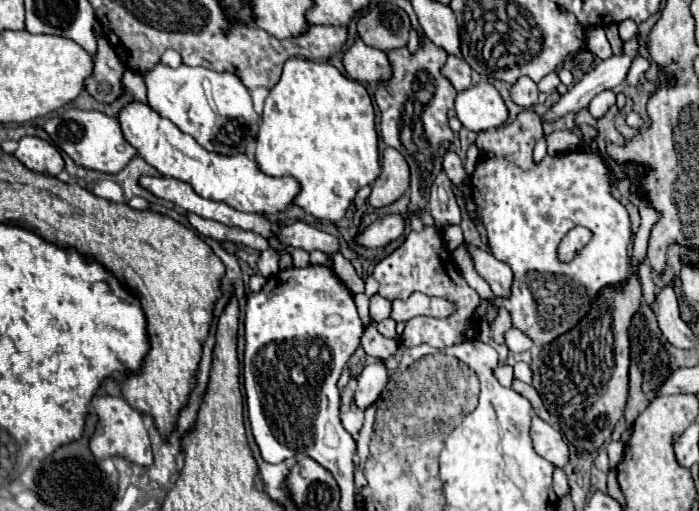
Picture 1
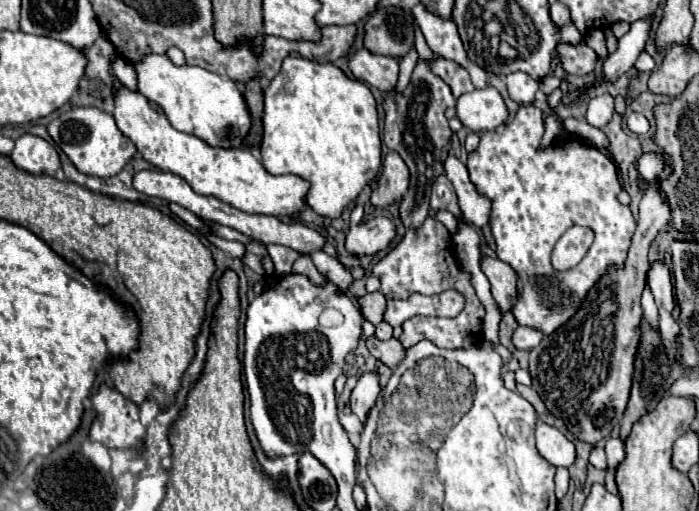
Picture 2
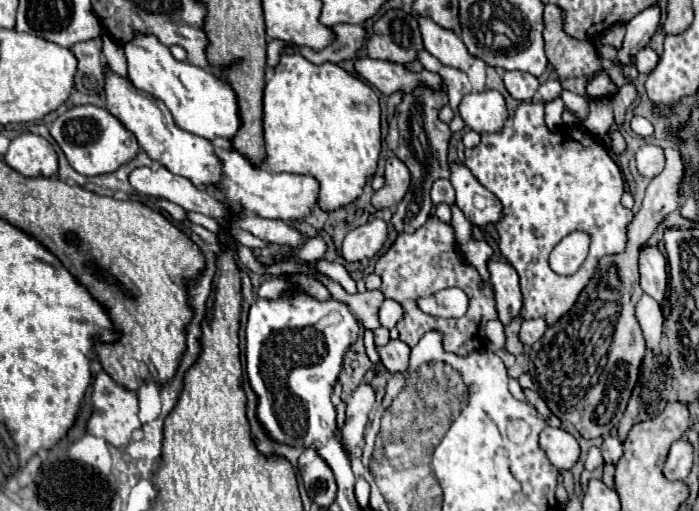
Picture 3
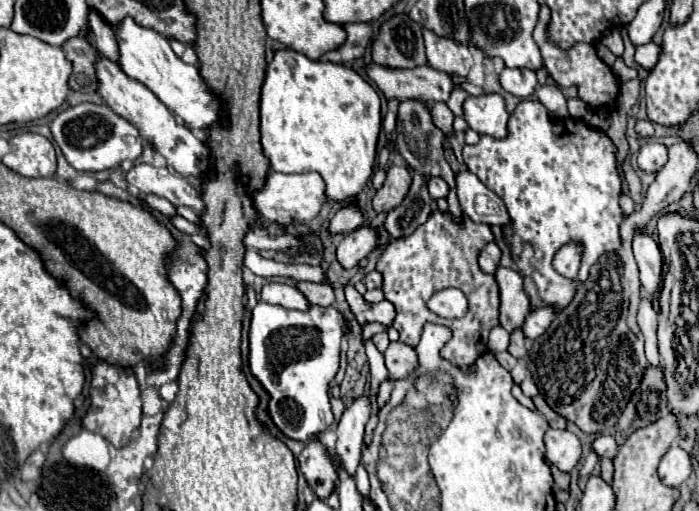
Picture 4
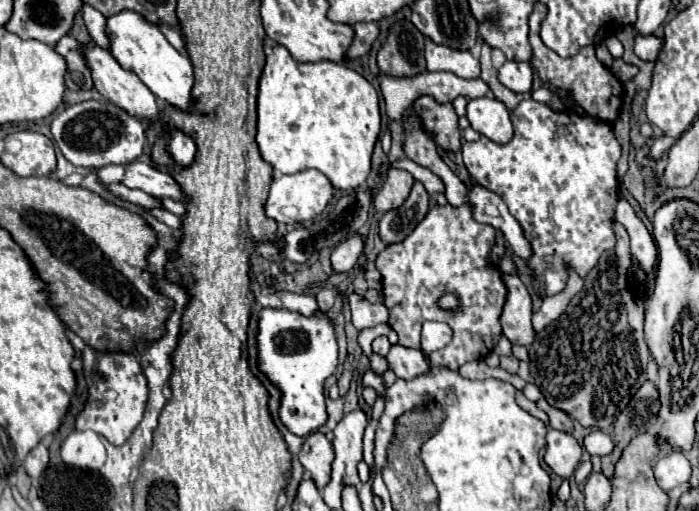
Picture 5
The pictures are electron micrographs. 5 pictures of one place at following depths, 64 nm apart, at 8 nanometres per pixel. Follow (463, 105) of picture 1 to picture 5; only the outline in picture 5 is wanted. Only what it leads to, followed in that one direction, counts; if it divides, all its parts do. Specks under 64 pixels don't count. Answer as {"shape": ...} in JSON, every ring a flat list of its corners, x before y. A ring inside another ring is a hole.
{"shape":[[484,96,484,98,468,100,466,118,478,134,488,136,498,144,504,144,512,138,514,128,512,128,508,110,498,98]]}

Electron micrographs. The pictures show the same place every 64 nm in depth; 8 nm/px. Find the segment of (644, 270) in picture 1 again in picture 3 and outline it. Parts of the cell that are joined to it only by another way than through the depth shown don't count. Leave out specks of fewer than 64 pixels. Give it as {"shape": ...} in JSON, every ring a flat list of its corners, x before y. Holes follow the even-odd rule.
{"shape":[[644,294,636,306,636,316,640,320,640,328,646,338,646,346,654,350,656,354,660,352,660,336,662,336,662,324,664,316,656,300,652,300,648,294]]}

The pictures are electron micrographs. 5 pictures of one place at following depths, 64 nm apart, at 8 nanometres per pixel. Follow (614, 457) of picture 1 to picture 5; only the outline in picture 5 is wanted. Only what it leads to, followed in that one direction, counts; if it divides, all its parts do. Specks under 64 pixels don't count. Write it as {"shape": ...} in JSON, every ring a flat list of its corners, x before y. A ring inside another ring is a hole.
{"shape":[[592,430,590,436,586,436,584,446,592,456,606,456,606,454,610,454,614,450,612,438,602,430]]}

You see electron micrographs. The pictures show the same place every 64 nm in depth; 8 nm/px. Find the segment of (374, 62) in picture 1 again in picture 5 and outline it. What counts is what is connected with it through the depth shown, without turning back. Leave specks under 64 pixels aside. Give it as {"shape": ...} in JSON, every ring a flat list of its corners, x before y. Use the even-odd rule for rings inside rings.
{"shape":[[384,72,378,74,378,80,380,80,380,90,382,90,382,96,386,100,386,114,390,120,396,120,396,122,402,122,404,120,404,108,410,108,414,100,418,100,420,96,432,96,436,102,450,102,454,100,456,96,466,96,466,98,482,98,488,94,488,84,484,84,480,78,474,78,474,80,464,80,464,78,458,78,456,74,452,72,422,72,422,74,416,74,416,76,388,76]]}

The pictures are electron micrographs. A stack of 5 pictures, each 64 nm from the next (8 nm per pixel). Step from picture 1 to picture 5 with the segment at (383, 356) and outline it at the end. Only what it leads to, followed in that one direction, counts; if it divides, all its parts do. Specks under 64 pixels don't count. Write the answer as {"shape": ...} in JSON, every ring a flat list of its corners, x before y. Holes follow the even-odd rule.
{"shape":[[394,344,390,348,386,360,388,360,390,370,402,380,416,378,416,376,426,374,430,370,430,366,424,360,420,350,412,350,412,348,406,348,406,346,400,346,400,344]]}

